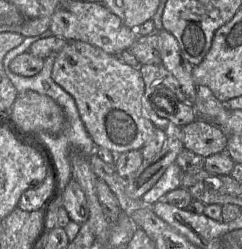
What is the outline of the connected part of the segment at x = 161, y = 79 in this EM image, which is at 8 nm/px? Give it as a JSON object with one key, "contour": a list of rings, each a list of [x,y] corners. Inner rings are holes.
{"contour":[[[162,63],[141,65],[139,71],[145,84],[146,99],[153,102],[155,94],[161,94],[174,109],[177,102],[187,102],[179,82]]]}

